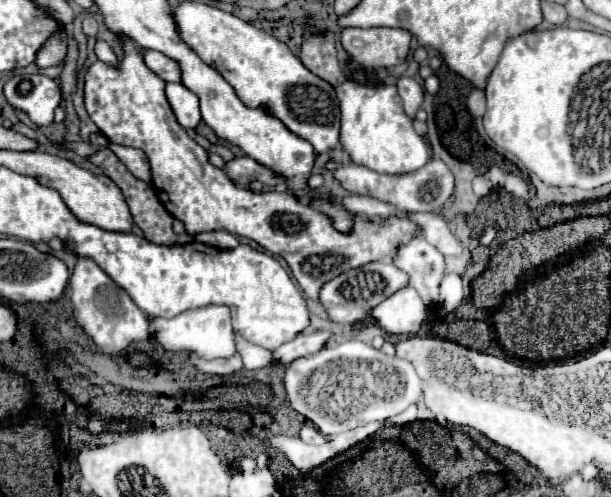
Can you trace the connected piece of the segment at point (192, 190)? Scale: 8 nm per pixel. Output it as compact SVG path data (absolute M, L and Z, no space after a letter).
M119 38L119 42L123 60L117 70L103 62L95 62L87 72L87 112L109 142L141 148L147 154L159 200L171 216L185 224L189 234L195 236L225 228L231 234L255 240L271 254L283 256L303 292L313 302L319 302L319 290L325 282L351 268L375 260L391 260L397 246L405 244L411 234L419 230L407 218L393 216L389 220L373 222L357 216L353 232L341 234L331 226L331 220L325 214L301 204L287 192L251 192L237 188L223 170L217 170L207 162L207 150L191 140L185 128L175 120L165 96L165 82L147 68L143 50L131 38Z

